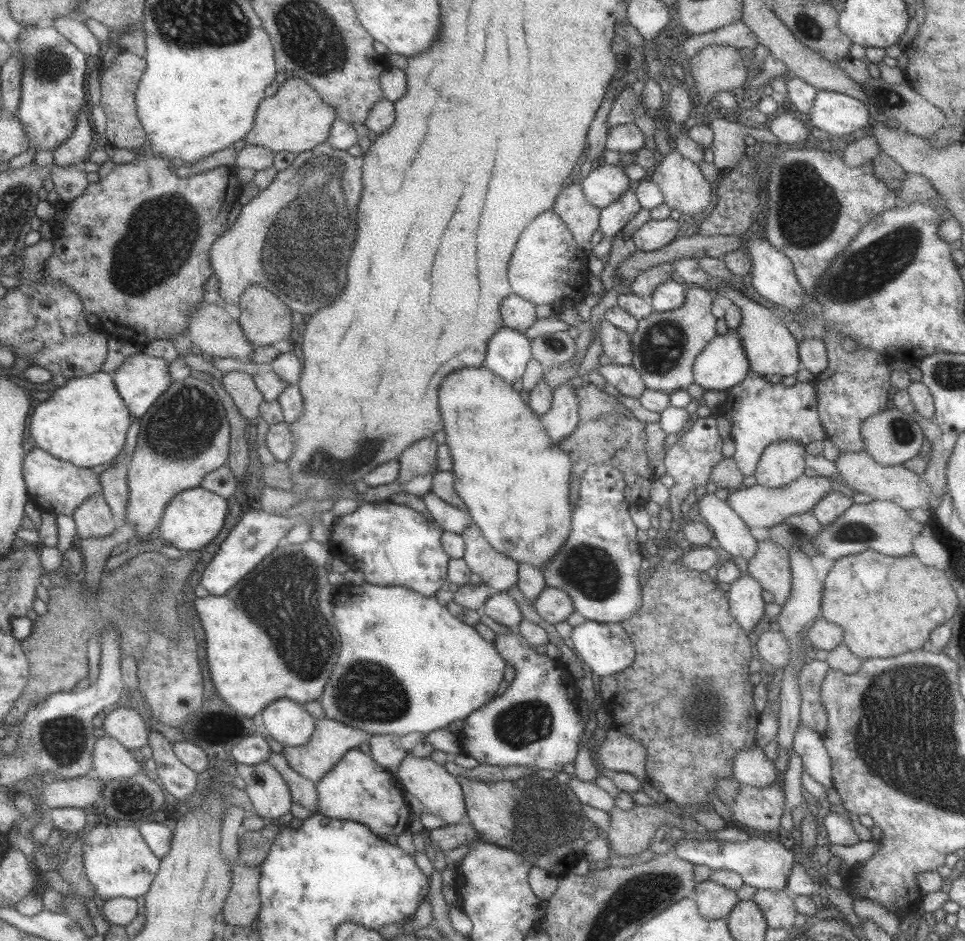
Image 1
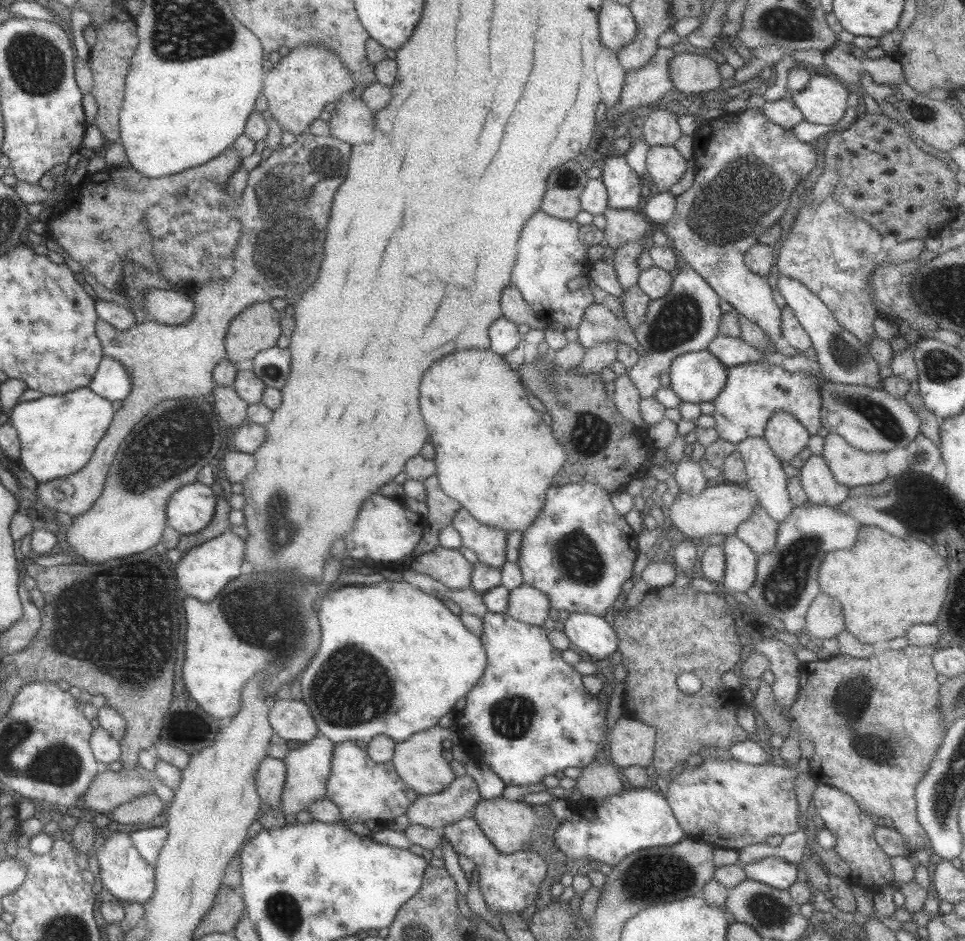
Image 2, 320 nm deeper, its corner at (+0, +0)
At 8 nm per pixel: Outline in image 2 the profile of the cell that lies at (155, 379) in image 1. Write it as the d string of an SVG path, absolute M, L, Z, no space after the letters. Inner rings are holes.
M103 356L92 382L87 387L108 401L123 401L132 390L132 379L120 362Z

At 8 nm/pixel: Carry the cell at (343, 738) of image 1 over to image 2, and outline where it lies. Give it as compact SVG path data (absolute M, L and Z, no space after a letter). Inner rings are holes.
M317 735L310 742L306 742L302 746L300 744L299 748L288 752L288 757L284 759L287 778L281 795L282 806L277 810L278 812L282 812L284 815L298 815L299 812L307 811L312 803L327 796L327 783L331 774L335 746L336 744L328 741L326 736Z

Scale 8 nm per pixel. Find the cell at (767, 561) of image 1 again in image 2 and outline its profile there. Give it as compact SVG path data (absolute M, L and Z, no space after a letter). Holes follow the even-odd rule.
M758 502L750 516L737 526L735 534L754 554L760 556L768 554L776 546L778 527L779 522L774 520Z

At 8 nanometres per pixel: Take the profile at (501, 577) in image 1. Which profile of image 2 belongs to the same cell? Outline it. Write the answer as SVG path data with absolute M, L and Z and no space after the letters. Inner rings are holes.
M464 507L456 511L452 525L460 534L463 546L473 550L480 562L501 570L507 561L508 532L482 524Z

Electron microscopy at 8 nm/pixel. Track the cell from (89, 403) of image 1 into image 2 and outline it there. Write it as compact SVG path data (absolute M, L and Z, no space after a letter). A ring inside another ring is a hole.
M87 386L64 395L44 395L31 402L20 401L9 413L20 441L19 462L38 482L71 476L88 462L115 412L112 401L98 396Z

